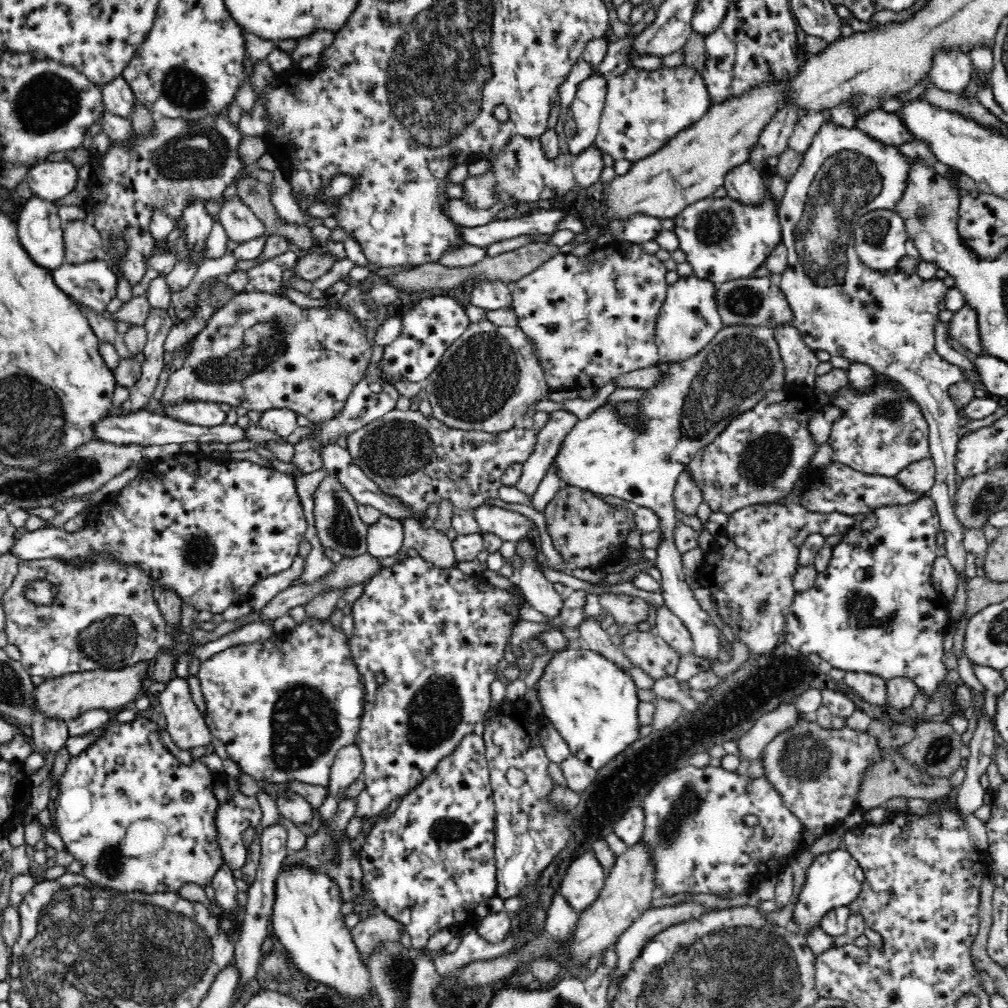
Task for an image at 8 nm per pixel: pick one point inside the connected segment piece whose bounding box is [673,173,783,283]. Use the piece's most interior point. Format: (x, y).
(723, 239)

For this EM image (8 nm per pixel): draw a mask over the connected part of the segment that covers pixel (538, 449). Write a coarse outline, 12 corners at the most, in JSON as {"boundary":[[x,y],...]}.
{"boundary":[[549,412],[523,463],[519,491],[532,499],[562,441],[577,422]]}

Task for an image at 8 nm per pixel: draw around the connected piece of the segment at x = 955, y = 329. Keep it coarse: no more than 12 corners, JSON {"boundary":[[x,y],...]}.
{"boundary":[[970,304],[953,314],[946,331],[974,354],[984,353]]}

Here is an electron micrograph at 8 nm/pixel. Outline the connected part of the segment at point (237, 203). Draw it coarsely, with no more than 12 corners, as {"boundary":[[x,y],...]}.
{"boundary":[[233,190],[219,221],[238,245],[266,234],[264,223]]}

